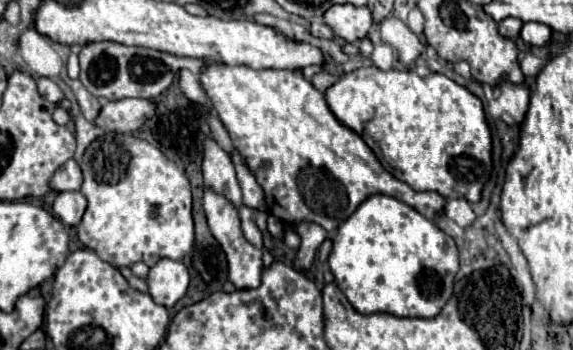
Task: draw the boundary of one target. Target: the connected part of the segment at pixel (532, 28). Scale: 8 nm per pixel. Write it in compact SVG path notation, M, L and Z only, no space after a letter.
M531 21L521 27L521 39L531 45L545 45L549 41L549 37L551 37L551 27L547 27L543 23Z

